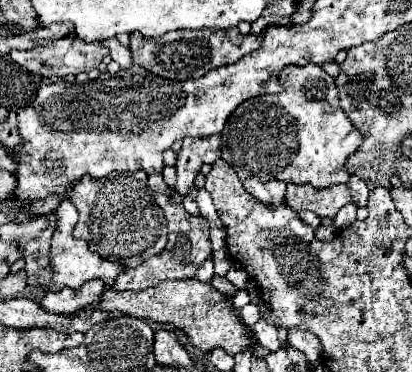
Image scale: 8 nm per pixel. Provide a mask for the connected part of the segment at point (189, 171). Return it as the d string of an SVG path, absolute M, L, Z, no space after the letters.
M185 137L183 149L179 151L177 159L177 187L179 195L187 195L193 187L193 181L205 163L215 163L221 157L221 137Z

